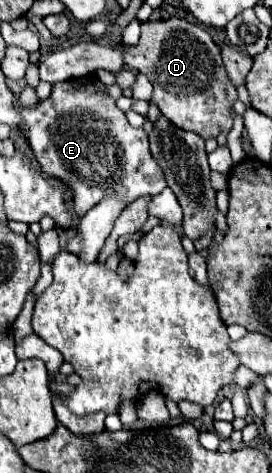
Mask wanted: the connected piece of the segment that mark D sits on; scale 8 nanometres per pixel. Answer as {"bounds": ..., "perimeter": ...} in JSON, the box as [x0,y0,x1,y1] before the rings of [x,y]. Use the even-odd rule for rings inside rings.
{"bounds":[117,18,237,140],"perimeter":[[[181,18],[149,20],[141,24],[141,38],[135,46],[123,42],[117,46],[123,48],[125,66],[145,74],[153,84],[151,100],[175,128],[195,132],[203,140],[233,128],[231,106],[237,100],[237,90],[227,78],[221,48],[211,40],[203,26]]]}

